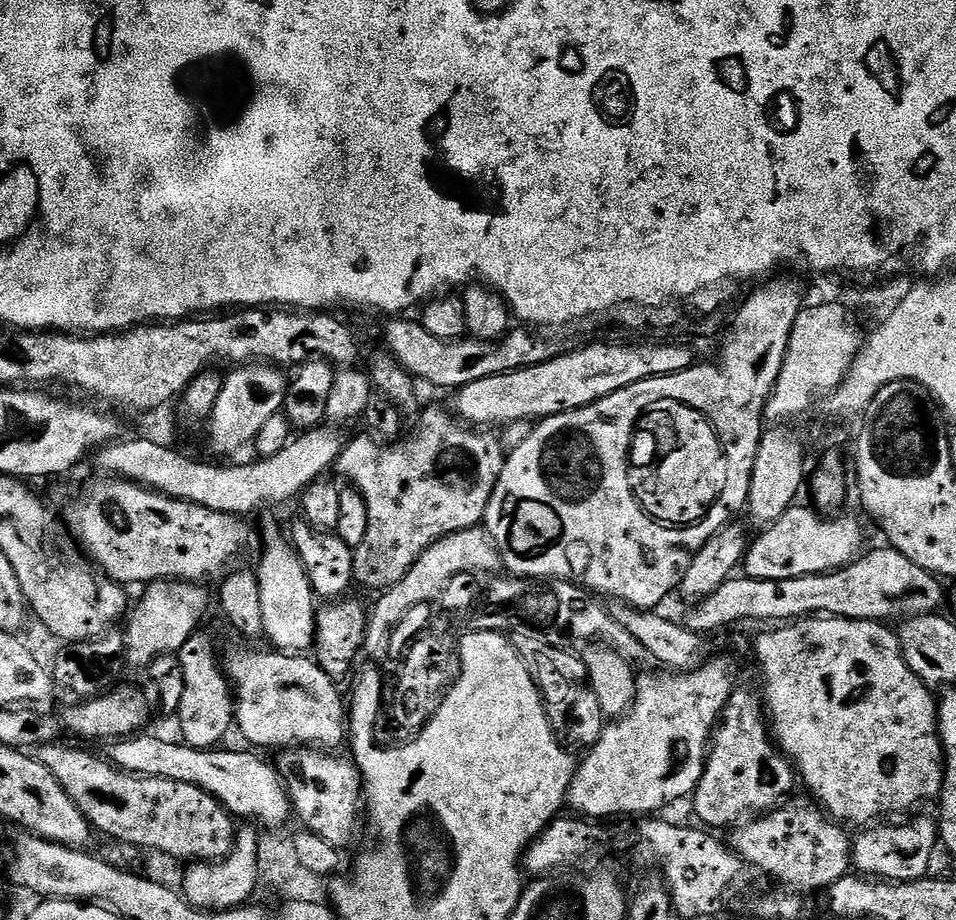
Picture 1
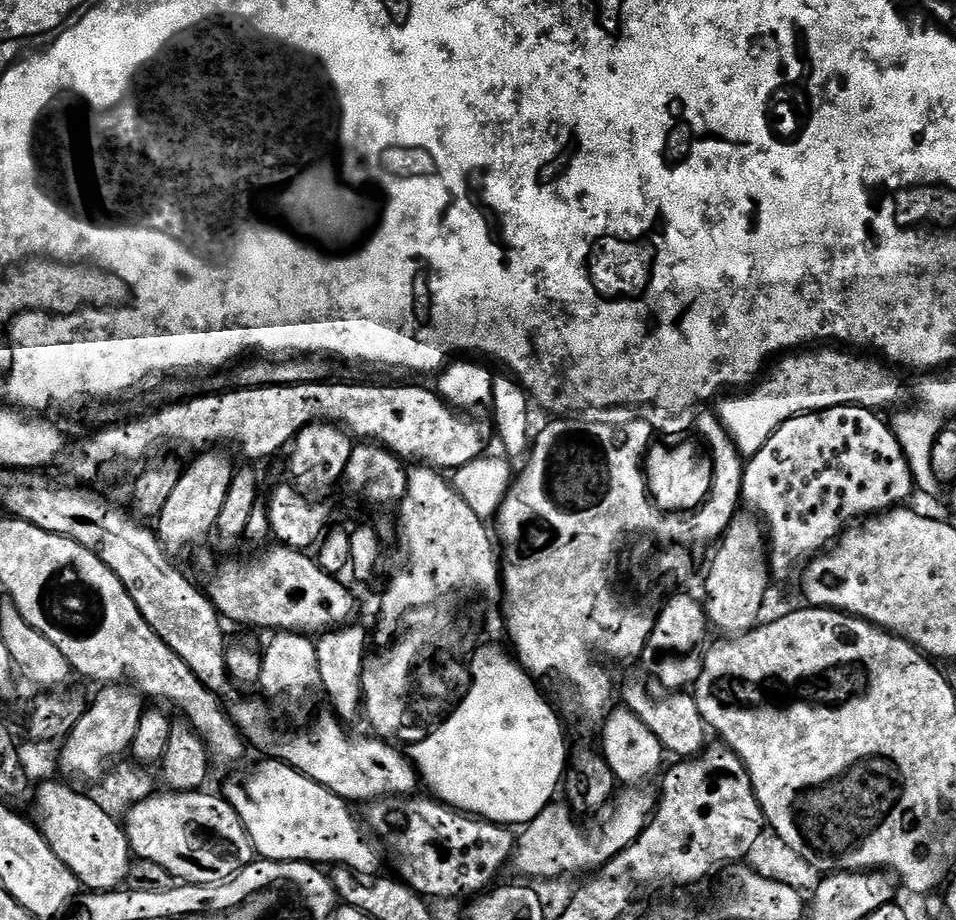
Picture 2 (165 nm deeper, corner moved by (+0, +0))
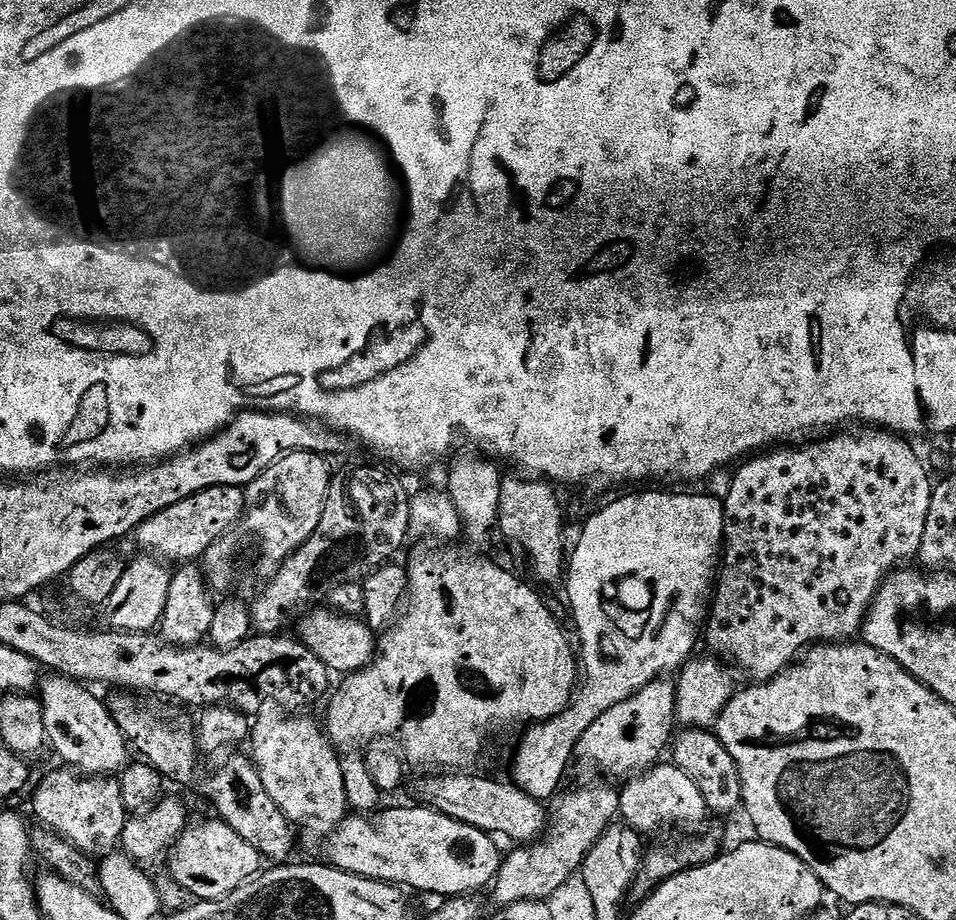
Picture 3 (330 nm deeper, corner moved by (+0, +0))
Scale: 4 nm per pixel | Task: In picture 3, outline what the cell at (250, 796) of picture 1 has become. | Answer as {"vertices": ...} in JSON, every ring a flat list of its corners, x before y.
{"vertices":[[427,806,419,807,385,807,373,816,345,816,329,831,332,833,324,844,323,859,331,867,355,876,412,887,416,892,433,892,439,898,466,896,476,893,478,888,487,889,500,869,502,852,496,849,497,841,487,832,466,826,466,822,458,822]]}

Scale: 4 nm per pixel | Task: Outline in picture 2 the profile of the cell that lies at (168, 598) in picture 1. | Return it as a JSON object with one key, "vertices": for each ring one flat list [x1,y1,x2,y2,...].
{"vertices":[[113,682,99,689,101,692,97,696,91,697,86,714,82,714,82,718,78,718,78,722,74,726,74,730,63,741,59,752,59,767,65,772,77,772,80,776,94,776,100,778,105,775,106,769,117,758,123,757,134,742,134,734,142,731,140,719,144,716,144,704,141,693,135,687,129,686,124,682]]}

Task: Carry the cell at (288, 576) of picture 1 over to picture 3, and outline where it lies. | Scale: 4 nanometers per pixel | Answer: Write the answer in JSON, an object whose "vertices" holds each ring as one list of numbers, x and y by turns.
{"vertices":[[279,706,261,708,250,728,250,759,262,778,262,786,266,786,266,794,274,798,278,810,293,825,313,820,335,826,350,812,346,786,342,786,341,757,321,721,319,724,304,715,308,714,289,714]]}

